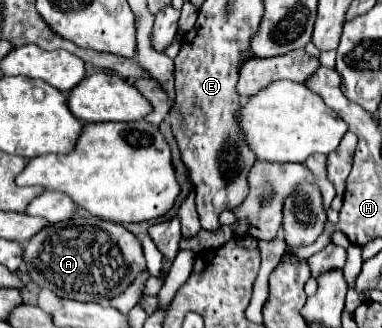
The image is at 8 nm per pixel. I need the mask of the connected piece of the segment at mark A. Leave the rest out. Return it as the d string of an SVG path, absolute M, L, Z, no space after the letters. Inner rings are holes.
M83 216L47 224L43 232L31 236L31 240L23 246L23 262L29 278L37 286L79 302L109 302L119 296L145 268L139 238L135 238L121 224Z

